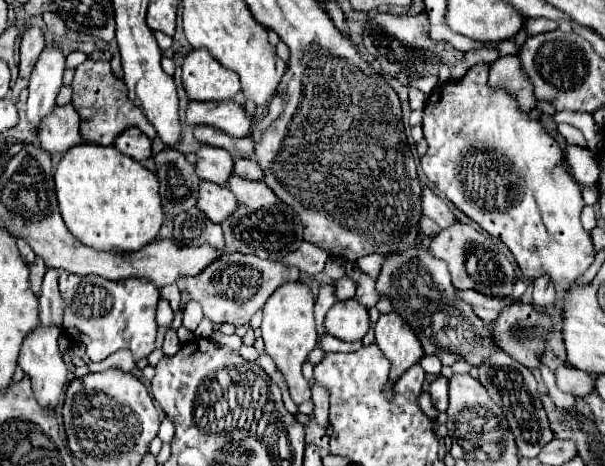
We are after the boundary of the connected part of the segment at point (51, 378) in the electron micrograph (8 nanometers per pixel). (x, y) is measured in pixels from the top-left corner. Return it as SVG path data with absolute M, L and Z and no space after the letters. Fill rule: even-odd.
M54 325L36 327L30 335L26 335L20 351L20 359L18 359L18 365L32 381L32 391L36 401L40 403L42 409L48 409L48 411L56 411L66 387L66 377L68 377L68 367L58 351L58 335L60 335L60 327L54 327Z

